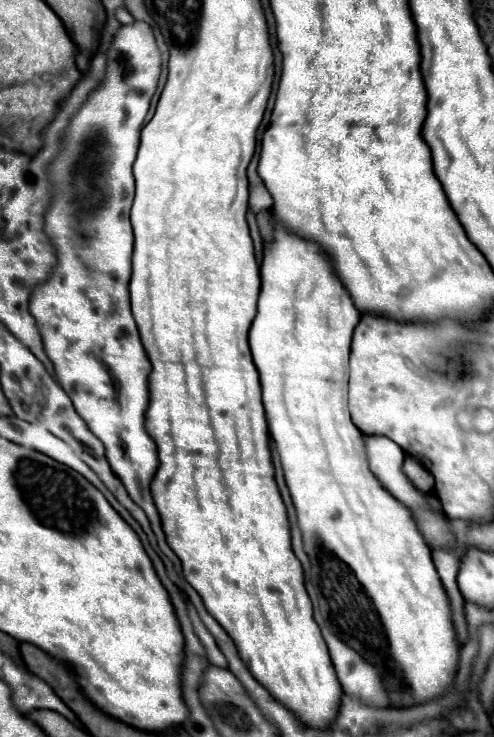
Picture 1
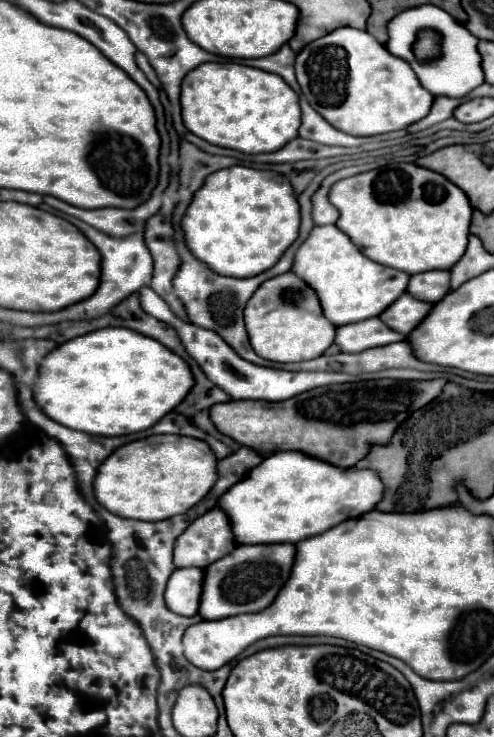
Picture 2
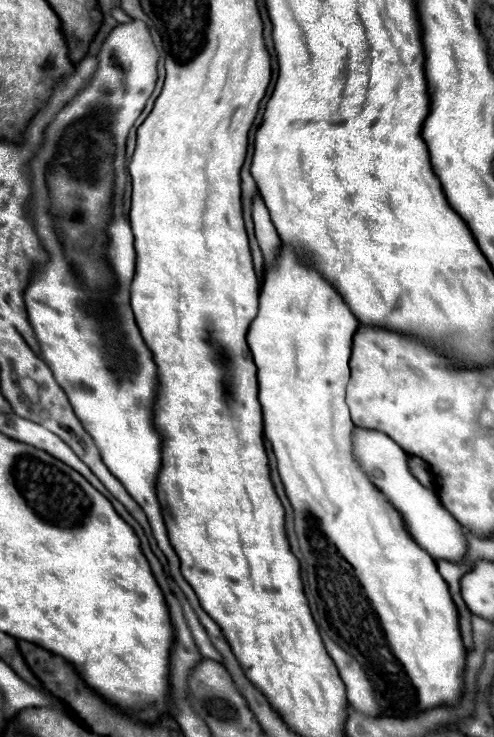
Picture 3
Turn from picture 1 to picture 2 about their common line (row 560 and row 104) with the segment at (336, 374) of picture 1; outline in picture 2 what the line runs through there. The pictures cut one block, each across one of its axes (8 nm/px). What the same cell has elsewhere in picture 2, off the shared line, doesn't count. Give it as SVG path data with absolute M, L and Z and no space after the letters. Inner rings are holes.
M340 28L304 46L296 58L296 78L310 106L334 128L352 136L374 136L408 128L424 118L434 102L434 96L420 84L406 60L390 54L372 34L358 28ZM338 48L344 48L346 64L338 58ZM338 94L344 94L340 106Z

